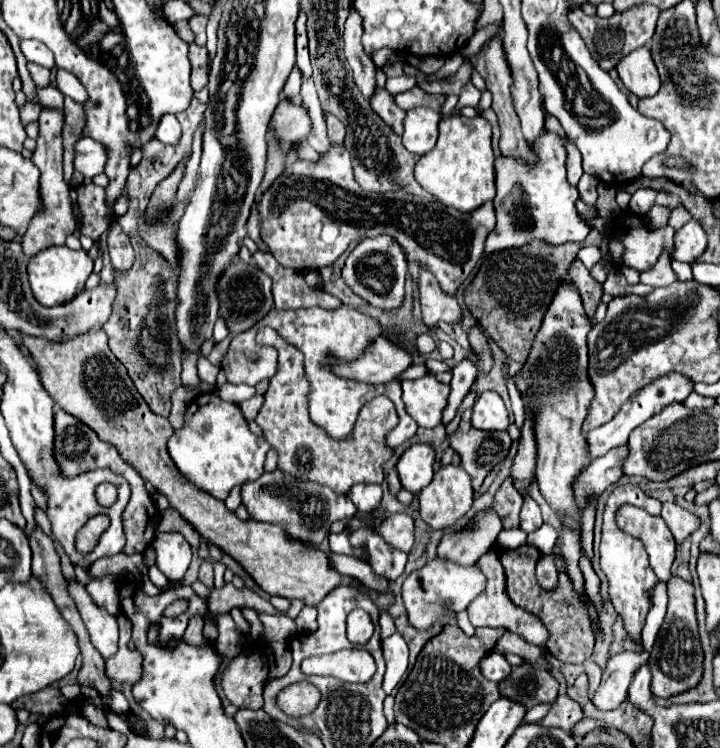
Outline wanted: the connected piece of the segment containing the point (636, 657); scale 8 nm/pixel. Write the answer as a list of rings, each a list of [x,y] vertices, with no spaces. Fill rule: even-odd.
[[[622,652],[610,658],[600,688],[592,696],[592,704],[606,712],[618,708],[628,694],[628,686],[632,682],[632,676],[638,666],[642,666],[648,660],[648,652]]]

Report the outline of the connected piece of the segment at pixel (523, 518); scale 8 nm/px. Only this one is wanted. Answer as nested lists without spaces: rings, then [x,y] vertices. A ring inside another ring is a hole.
[[[532,498],[524,500],[522,512],[520,512],[520,530],[524,530],[526,534],[538,530],[542,526],[542,516],[540,516],[540,508]]]

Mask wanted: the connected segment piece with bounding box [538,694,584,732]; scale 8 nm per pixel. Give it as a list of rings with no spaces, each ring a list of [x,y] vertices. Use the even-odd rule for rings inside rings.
[[[560,694],[556,698],[556,702],[552,702],[548,714],[538,724],[544,726],[544,728],[562,728],[564,732],[570,732],[572,724],[580,722],[582,718],[584,716],[582,716],[580,706],[572,698]]]

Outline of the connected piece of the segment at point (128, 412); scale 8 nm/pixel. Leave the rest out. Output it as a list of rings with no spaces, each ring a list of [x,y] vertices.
[[[100,328],[90,330],[88,334],[74,338],[72,344],[56,344],[52,340],[36,338],[24,334],[22,344],[30,352],[34,364],[38,366],[40,382],[54,398],[54,402],[68,414],[82,420],[90,426],[100,440],[112,444],[120,458],[132,464],[132,468],[150,482],[160,494],[164,494],[170,506],[180,512],[180,516],[192,524],[192,528],[208,542],[218,546],[222,552],[232,556],[252,578],[254,582],[270,596],[284,596],[288,600],[300,598],[308,606],[316,606],[328,592],[340,584],[360,584],[356,578],[342,576],[330,568],[328,554],[318,548],[310,548],[286,536],[280,526],[238,520],[224,502],[212,498],[208,492],[196,488],[188,482],[172,458],[168,458],[166,442],[174,434],[170,422],[148,410],[148,404],[134,388],[126,368],[114,358],[108,348],[108,336]]]

